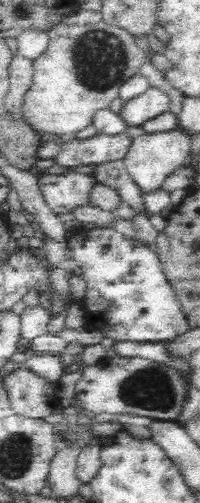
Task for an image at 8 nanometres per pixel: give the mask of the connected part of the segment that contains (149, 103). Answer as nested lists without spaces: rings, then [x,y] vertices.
[[[150,87],[132,100],[126,100],[119,115],[128,127],[140,126],[146,120],[168,111],[170,106],[168,94],[156,87]]]

